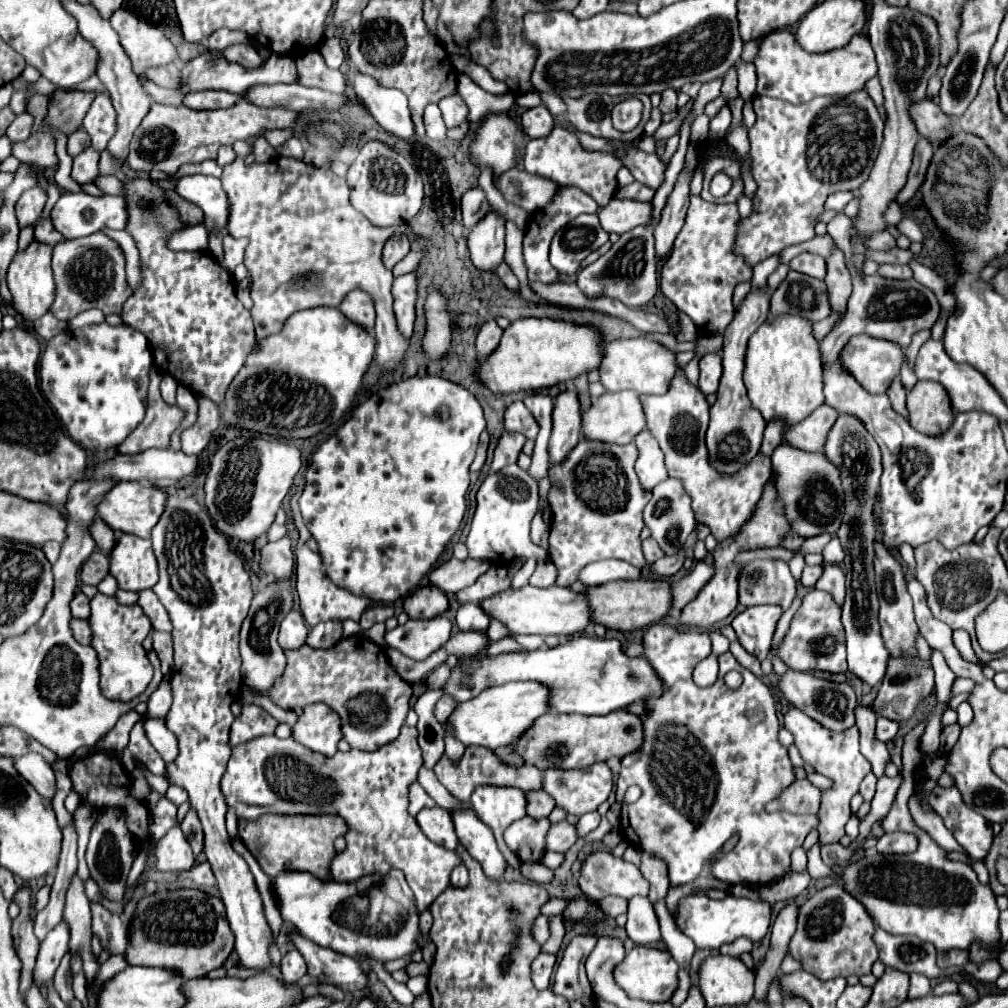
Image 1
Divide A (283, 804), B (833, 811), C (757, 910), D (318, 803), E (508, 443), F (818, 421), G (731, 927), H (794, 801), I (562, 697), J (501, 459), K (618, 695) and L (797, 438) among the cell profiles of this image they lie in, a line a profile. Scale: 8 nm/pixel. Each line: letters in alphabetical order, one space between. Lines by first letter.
A D
B
C G
E J
F L
H
I K

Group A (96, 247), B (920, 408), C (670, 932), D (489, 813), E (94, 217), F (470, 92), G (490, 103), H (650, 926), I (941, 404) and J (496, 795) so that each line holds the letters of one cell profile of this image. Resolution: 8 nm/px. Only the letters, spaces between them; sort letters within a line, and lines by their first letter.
A
B I
C
D J
E
F G
H

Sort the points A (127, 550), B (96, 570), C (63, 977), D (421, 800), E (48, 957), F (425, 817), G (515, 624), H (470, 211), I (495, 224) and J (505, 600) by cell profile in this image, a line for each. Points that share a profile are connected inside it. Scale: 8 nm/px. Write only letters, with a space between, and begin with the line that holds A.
A
B
C
D
E
F
G J
H
I

